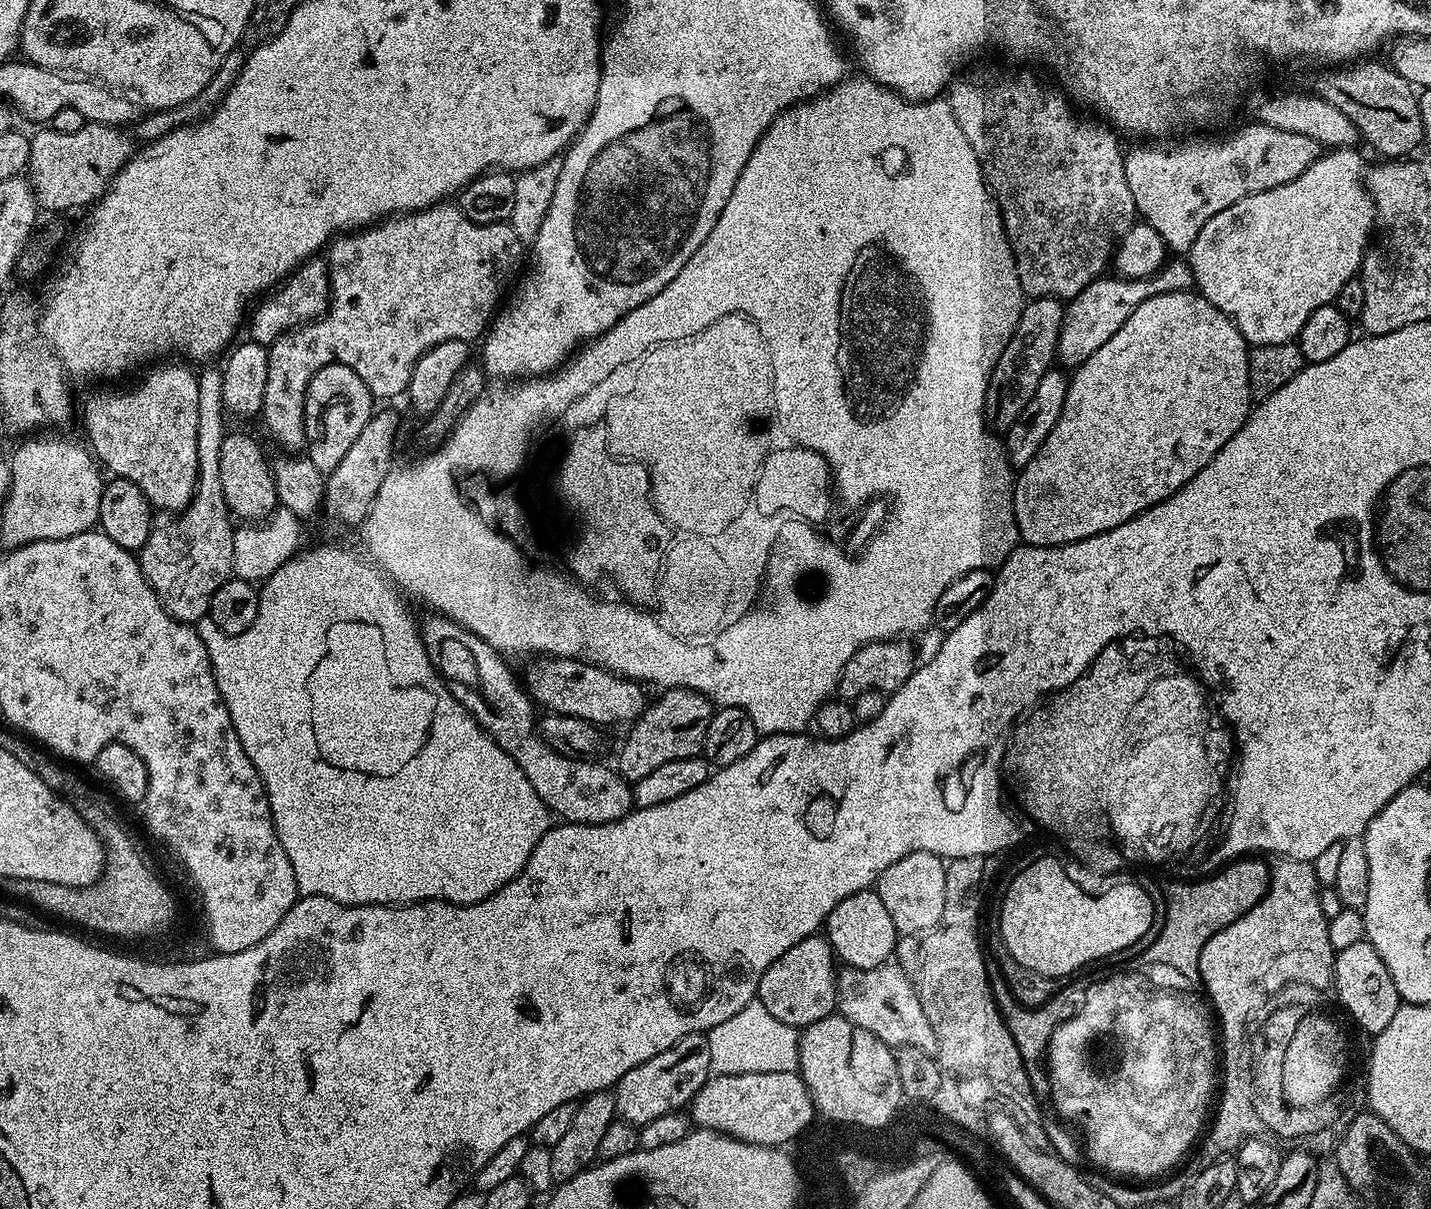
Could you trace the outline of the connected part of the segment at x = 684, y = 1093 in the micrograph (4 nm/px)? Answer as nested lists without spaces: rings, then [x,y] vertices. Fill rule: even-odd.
[[[702,1032],[690,1034],[674,1042],[670,1050],[662,1050],[662,1054],[654,1054],[654,1058],[634,1066],[634,1070],[627,1072],[615,1084],[616,1115],[629,1124],[639,1126],[654,1122],[654,1118],[662,1118],[662,1114],[681,1111],[685,1106],[691,1105],[700,1087],[712,1075],[707,1035]]]

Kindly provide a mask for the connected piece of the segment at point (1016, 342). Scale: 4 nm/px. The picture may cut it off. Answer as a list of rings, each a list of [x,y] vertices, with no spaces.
[[[1037,296],[1025,303],[1022,314],[1018,318],[1018,326],[1014,326],[1014,334],[1010,334],[1010,342],[1006,342],[1006,346],[988,379],[986,398],[984,399],[984,420],[989,429],[1008,429],[1014,422],[1014,418],[1018,418],[1018,414],[1022,414],[1026,402],[1030,402],[1042,374],[1046,374],[1053,367],[1056,360],[1056,343],[1064,325],[1064,310],[1065,305],[1054,296]]]

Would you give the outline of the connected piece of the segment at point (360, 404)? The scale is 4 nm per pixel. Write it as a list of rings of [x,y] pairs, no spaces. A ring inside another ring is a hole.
[[[327,364],[314,378],[310,378],[310,386],[304,399],[304,442],[306,459],[314,462],[322,473],[330,473],[338,462],[346,455],[346,450],[354,446],[354,438],[362,434],[362,426],[374,411],[372,392],[354,374],[354,370],[345,364]]]

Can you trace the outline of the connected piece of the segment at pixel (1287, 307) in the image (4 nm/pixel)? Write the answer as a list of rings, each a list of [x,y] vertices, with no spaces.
[[[1355,147],[1325,151],[1320,159],[1312,163],[1310,170],[1298,174],[1294,182],[1286,182],[1286,186],[1274,186],[1274,190],[1262,190],[1262,194],[1250,194],[1234,202],[1234,206],[1226,206],[1226,210],[1222,210],[1222,214],[1214,214],[1214,218],[1210,218],[1206,226],[1202,226],[1198,238],[1194,238],[1194,246],[1188,249],[1186,259],[1192,268],[1195,287],[1201,296],[1205,296],[1215,308],[1222,310],[1222,314],[1231,318],[1234,326],[1244,335],[1249,345],[1287,344],[1295,341],[1299,337],[1302,326],[1306,326],[1306,318],[1310,318],[1314,310],[1333,303],[1338,290],[1342,290],[1342,286],[1346,286],[1346,282],[1353,280],[1359,273],[1360,264],[1364,260],[1365,251],[1369,247],[1370,237],[1374,232],[1376,207],[1372,204],[1372,199],[1368,197],[1365,184],[1366,163],[1364,164],[1363,158],[1356,151]]]

